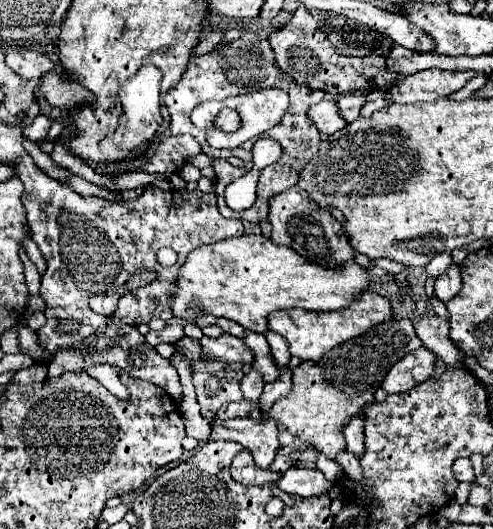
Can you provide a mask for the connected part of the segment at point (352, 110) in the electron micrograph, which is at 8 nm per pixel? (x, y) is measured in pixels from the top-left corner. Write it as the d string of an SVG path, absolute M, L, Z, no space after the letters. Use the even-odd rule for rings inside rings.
M343 96L337 100L337 112L345 122L355 122L359 118L359 110L365 104L365 96Z

